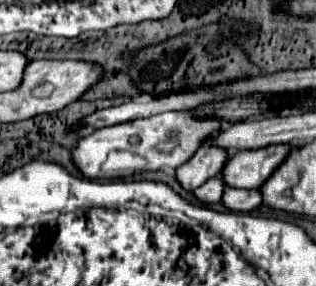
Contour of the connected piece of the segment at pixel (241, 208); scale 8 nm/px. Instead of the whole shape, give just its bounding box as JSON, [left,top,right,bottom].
[223,188,263,212]

